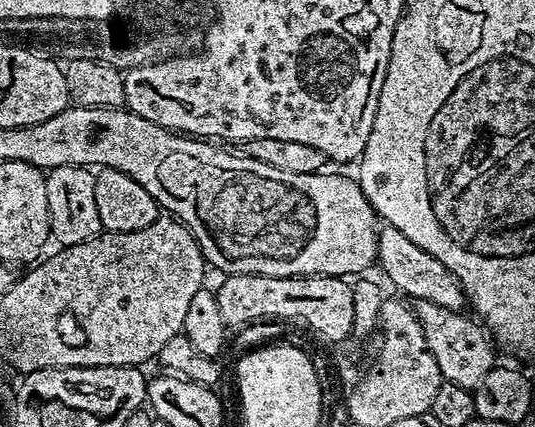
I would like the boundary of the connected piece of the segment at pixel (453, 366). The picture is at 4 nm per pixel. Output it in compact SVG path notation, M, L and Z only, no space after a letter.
M426 300L416 301L415 311L419 326L423 330L423 338L427 340L427 350L431 350L439 366L442 381L468 390L476 388L477 383L495 367L494 345L486 329L480 323L472 324L471 321L461 316L463 314L440 308Z

